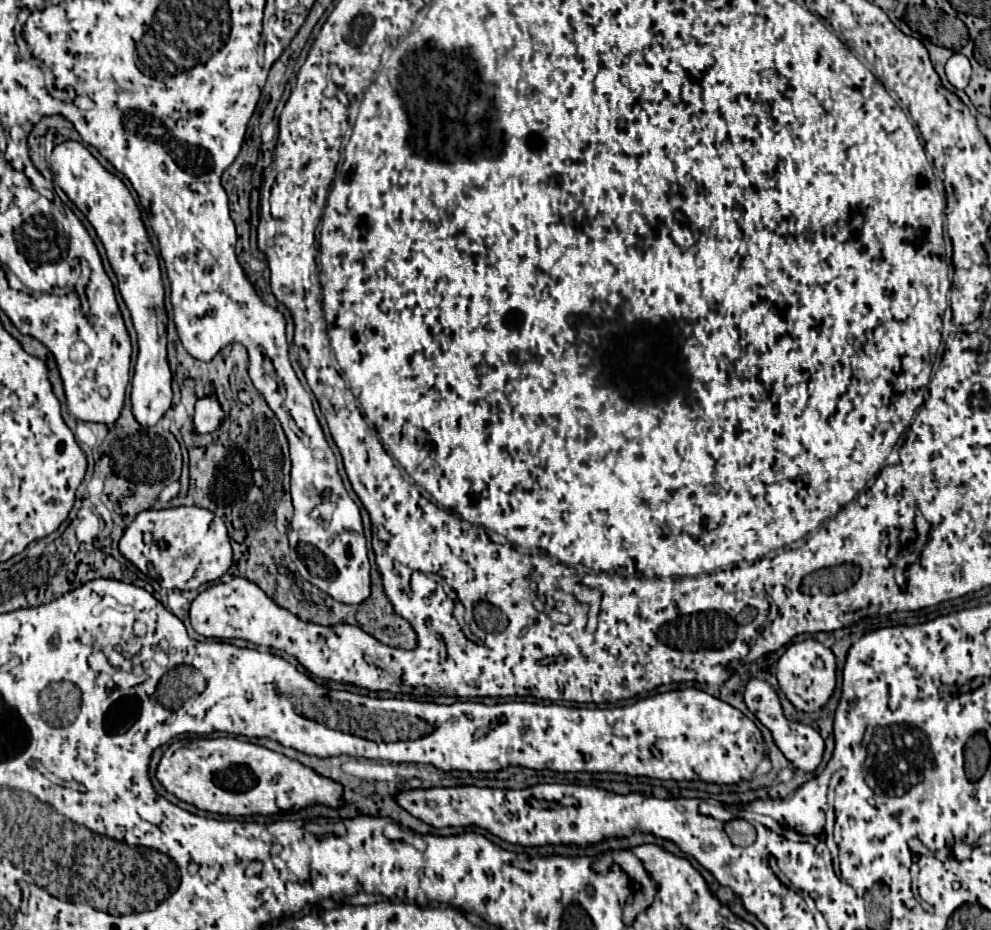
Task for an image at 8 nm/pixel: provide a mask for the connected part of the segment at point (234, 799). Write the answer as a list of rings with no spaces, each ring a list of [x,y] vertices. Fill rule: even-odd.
[[[237,737],[175,741],[169,745],[157,767],[157,779],[177,799],[191,803],[197,809],[231,817],[301,811],[309,805],[337,809],[341,807],[343,791],[337,781],[317,775],[299,761]]]

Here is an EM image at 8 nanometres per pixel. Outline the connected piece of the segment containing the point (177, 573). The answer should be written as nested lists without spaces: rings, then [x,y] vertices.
[[[201,507],[141,511],[125,529],[119,551],[161,587],[181,591],[197,589],[203,583],[219,579],[233,563],[233,551],[223,519]]]

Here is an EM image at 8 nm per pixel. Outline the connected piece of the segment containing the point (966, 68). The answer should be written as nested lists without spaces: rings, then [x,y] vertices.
[[[953,53],[945,65],[945,75],[953,87],[965,89],[969,83],[969,77],[971,77],[969,59],[963,53]]]

